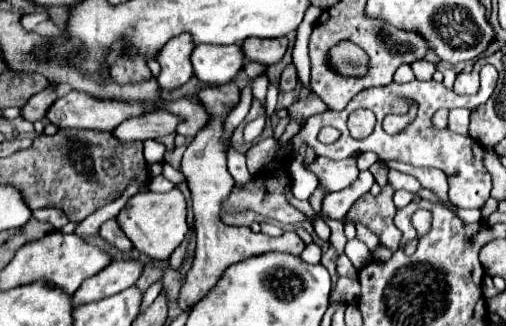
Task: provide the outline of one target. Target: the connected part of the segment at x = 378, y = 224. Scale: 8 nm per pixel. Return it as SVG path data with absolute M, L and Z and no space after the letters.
M386 185L378 197L362 195L352 205L352 209L344 217L344 221L352 221L354 225L362 223L372 233L378 235L380 245L388 247L390 251L398 251L402 235L400 235L400 229L394 227L396 207L392 203L392 193L394 193L394 189L390 185Z

